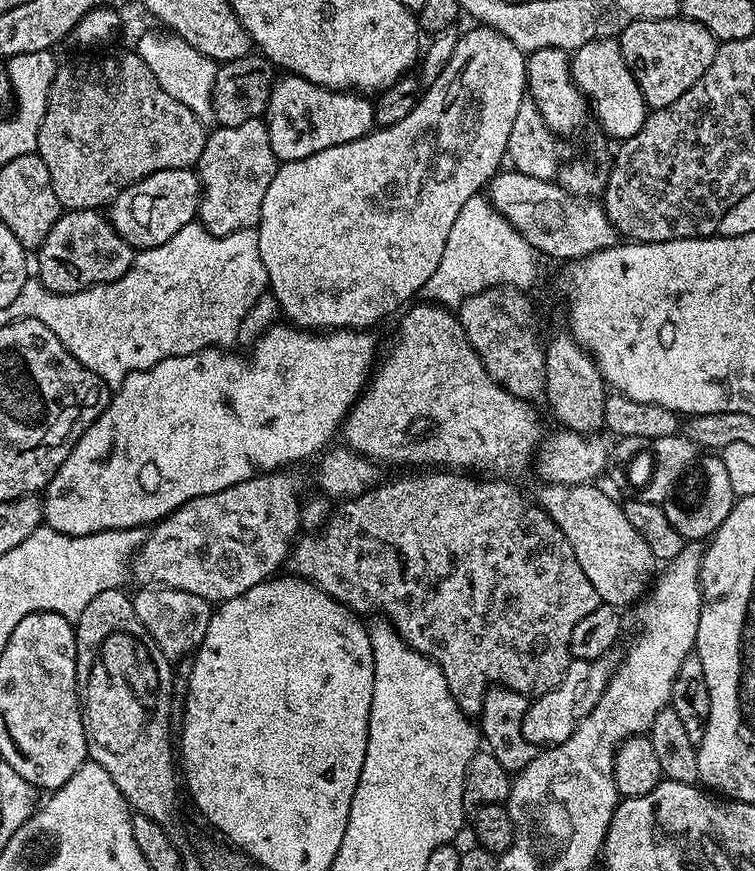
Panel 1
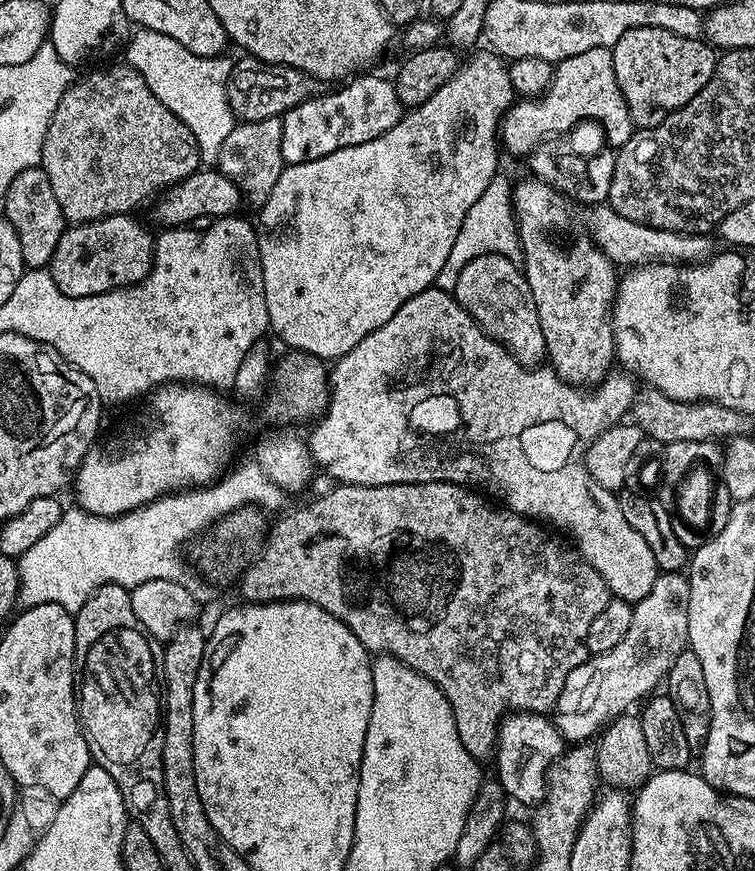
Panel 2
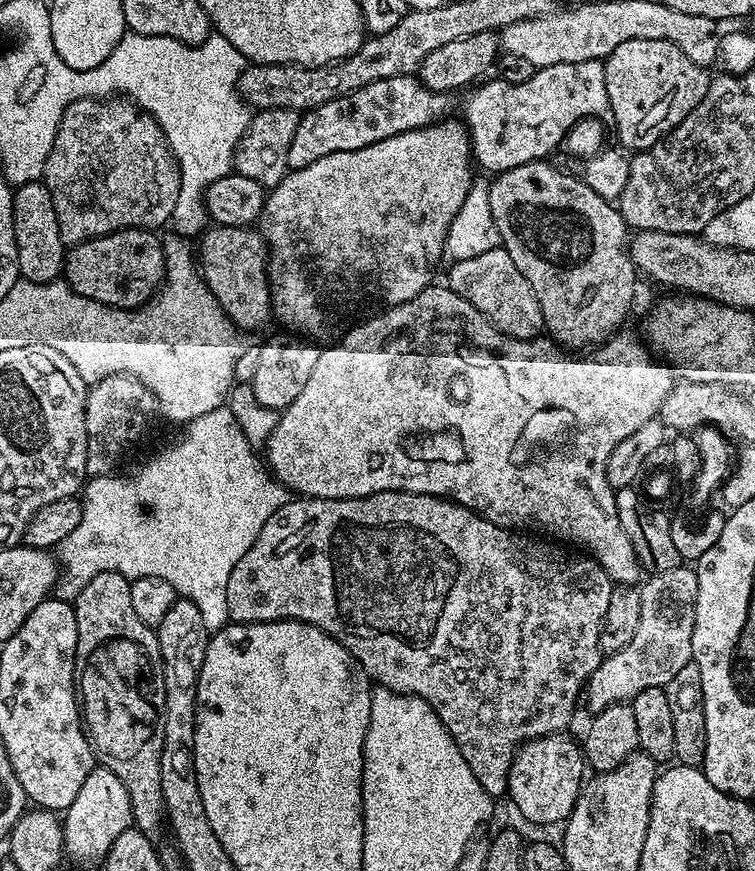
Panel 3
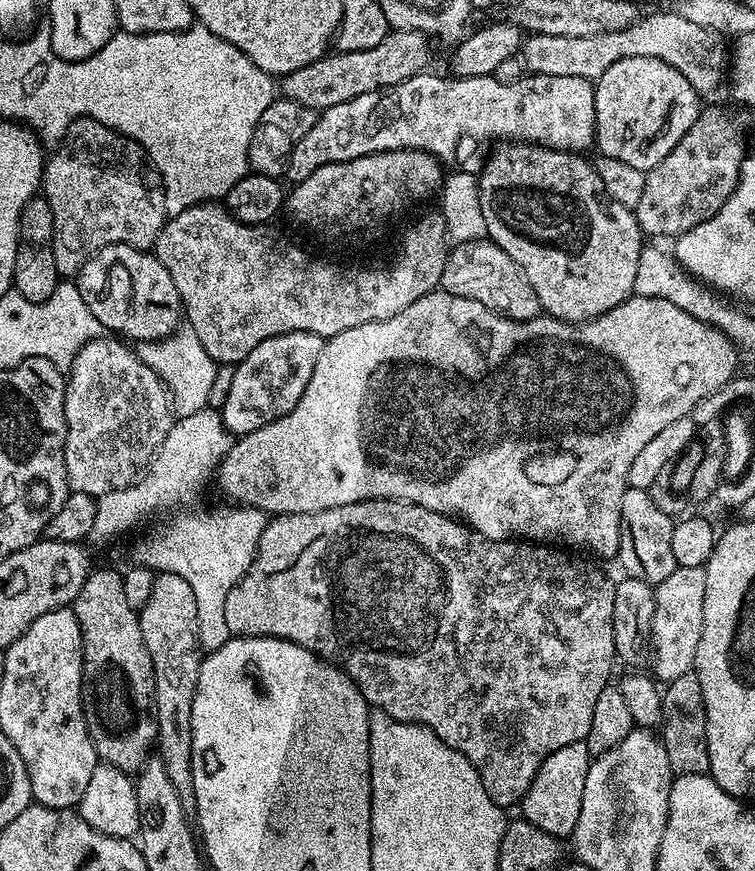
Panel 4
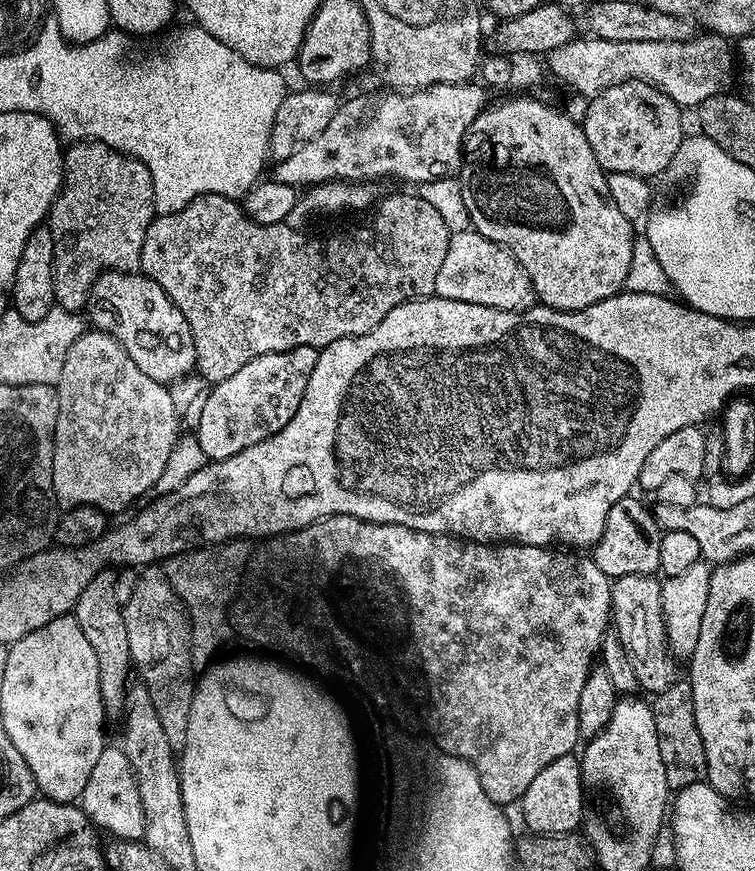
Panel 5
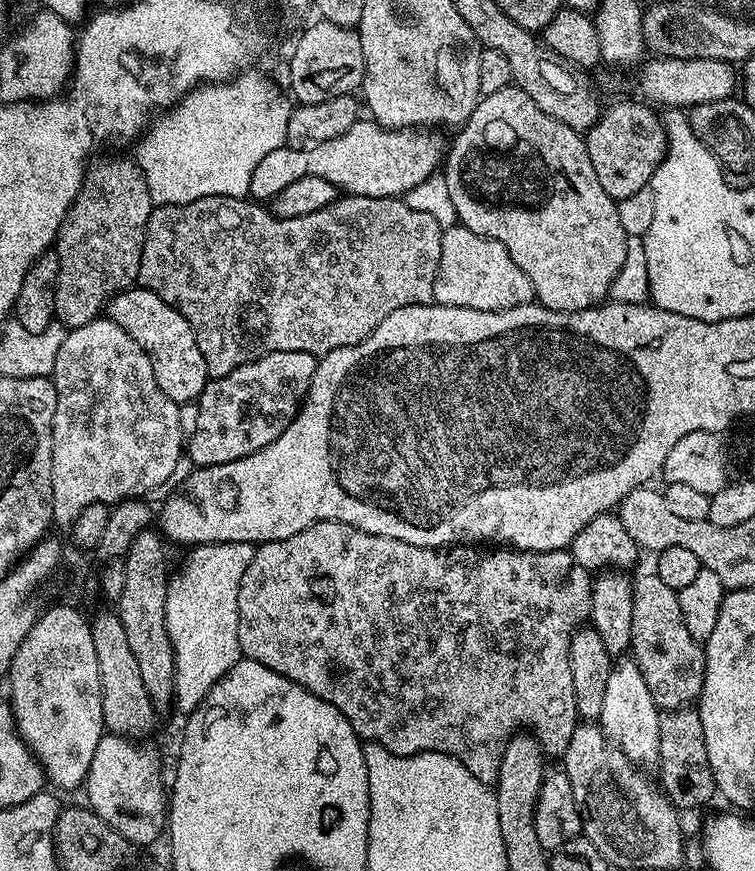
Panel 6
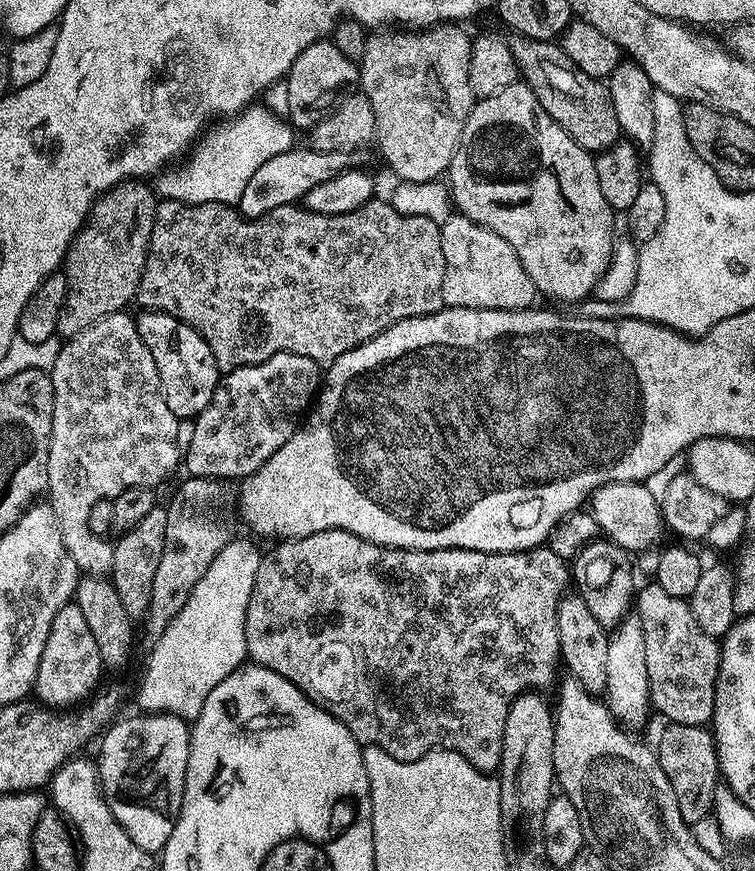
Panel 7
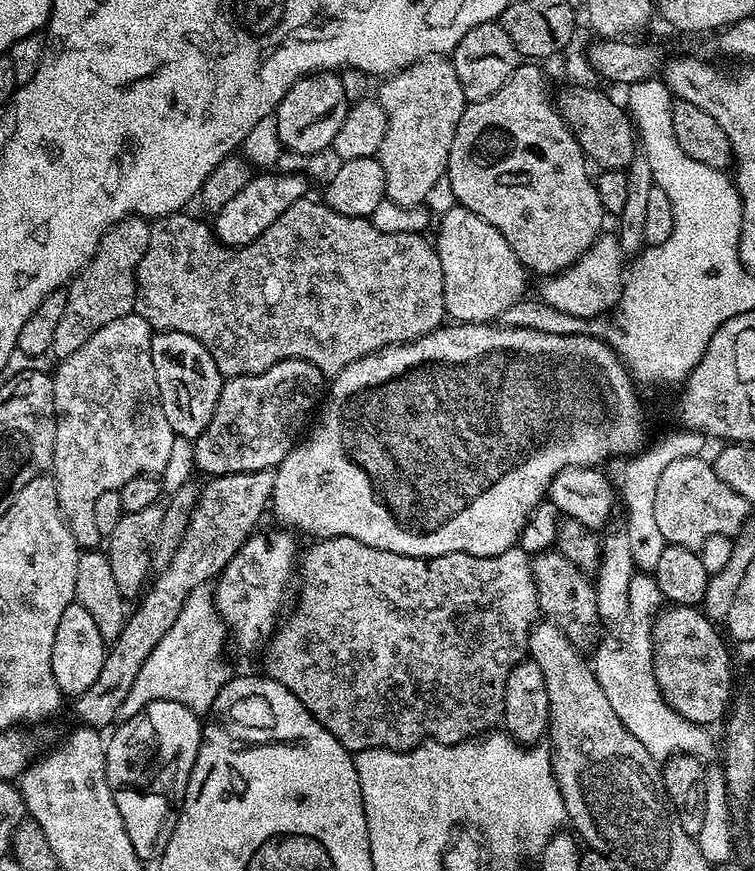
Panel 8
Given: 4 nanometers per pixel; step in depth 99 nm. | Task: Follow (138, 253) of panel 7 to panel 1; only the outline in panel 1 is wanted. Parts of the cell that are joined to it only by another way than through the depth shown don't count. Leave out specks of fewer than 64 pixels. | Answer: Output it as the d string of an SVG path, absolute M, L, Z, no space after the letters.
M129 50L129 52L116 52L113 56L100 55L104 54L93 55L96 56L93 60L72 60L69 64L61 63L57 67L56 77L52 83L50 98L46 106L46 118L42 118L42 130L38 130L36 152L42 158L42 162L46 162L46 170L50 170L50 182L54 186L54 194L58 194L58 202L61 209L64 210L73 208L103 209L106 202L115 200L123 188L146 178L150 174L162 170L174 170L175 168L192 168L199 161L204 149L205 121L198 119L193 112L186 110L186 106L182 102L178 102L178 98L170 98L170 94L166 94L166 90L162 90L162 86L158 86L158 78L154 78L150 66L146 66L146 62L142 62L139 52Z

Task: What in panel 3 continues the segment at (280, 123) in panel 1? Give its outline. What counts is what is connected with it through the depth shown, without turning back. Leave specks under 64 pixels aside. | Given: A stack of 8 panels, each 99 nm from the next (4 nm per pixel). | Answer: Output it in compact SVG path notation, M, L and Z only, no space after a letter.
M415 75L382 78L354 90L342 98L334 98L317 108L309 108L301 115L298 130L294 130L294 142L290 142L288 155L289 169L310 166L326 154L338 154L346 150L362 150L382 138L394 138L406 130L424 128L439 121L448 108L449 97L431 92L425 84L420 83Z

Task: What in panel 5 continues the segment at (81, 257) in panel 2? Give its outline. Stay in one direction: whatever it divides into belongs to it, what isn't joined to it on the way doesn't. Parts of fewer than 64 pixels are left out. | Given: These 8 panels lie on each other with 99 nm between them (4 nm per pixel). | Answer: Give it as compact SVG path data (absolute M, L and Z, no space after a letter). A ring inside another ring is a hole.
M105 270L88 293L87 315L97 329L108 332L128 351L130 358L165 386L196 368L196 351L190 326L166 290L136 270ZM89 312L89 313L88 313ZM188 368L188 369L187 369Z

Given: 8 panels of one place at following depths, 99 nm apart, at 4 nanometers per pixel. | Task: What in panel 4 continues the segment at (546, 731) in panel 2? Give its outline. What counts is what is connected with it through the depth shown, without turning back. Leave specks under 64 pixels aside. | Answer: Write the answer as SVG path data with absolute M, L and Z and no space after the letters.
M579 740L570 746L562 746L562 750L554 750L542 762L537 770L530 790L522 801L523 819L529 820L538 830L546 830L546 834L557 838L571 837L574 826L578 822L578 814L582 810L582 790L586 790L586 774L590 763L587 743Z

